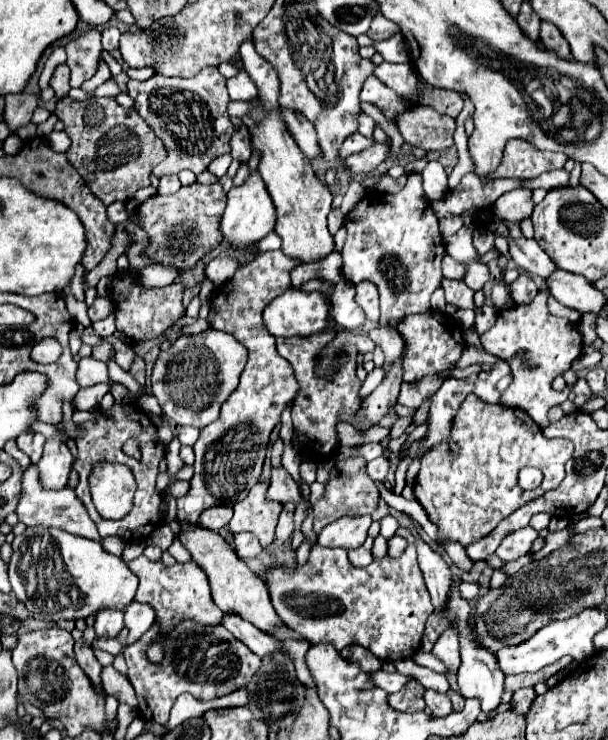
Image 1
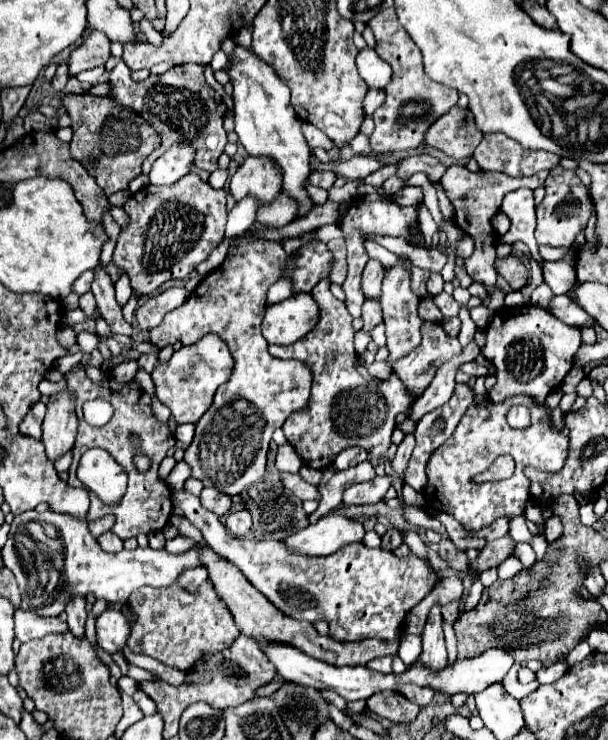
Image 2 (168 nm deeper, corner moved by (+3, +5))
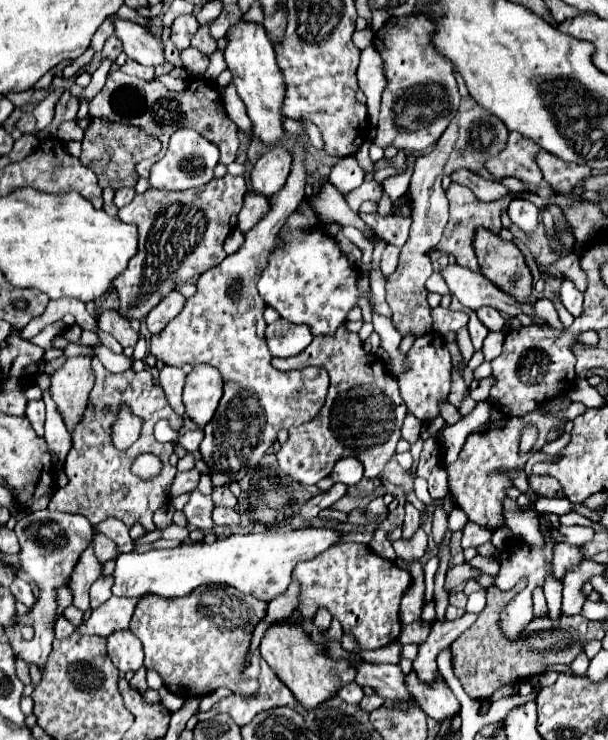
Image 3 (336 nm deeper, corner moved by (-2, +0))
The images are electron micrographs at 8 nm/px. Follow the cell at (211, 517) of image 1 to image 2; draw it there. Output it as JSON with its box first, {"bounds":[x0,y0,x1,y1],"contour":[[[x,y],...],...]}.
{"bounds":[201,488,231,516],"contour":[[[203,488],[201,492],[201,502],[207,510],[215,512],[217,516],[225,516],[229,514],[229,508],[231,508],[231,496],[229,494],[223,494],[215,488]]]}

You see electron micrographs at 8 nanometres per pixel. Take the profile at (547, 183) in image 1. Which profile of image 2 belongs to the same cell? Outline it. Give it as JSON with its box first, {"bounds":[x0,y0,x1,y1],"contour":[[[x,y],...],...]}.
{"bounds":[443,166,549,286],"contour":[[[465,166],[447,168],[447,172],[443,176],[443,188],[445,188],[447,198],[453,204],[453,210],[455,210],[455,224],[467,236],[471,236],[473,242],[475,242],[473,254],[465,260],[467,274],[473,280],[483,282],[487,286],[495,284],[495,280],[497,280],[495,268],[491,266],[491,262],[495,262],[495,248],[497,248],[497,234],[495,234],[495,230],[491,226],[491,216],[501,208],[503,196],[507,192],[517,190],[517,188],[529,188],[529,190],[543,188],[547,174],[549,172],[543,170],[543,172],[539,172],[535,176],[529,176],[529,178],[511,178],[507,174],[501,174],[501,172],[469,172]]]}

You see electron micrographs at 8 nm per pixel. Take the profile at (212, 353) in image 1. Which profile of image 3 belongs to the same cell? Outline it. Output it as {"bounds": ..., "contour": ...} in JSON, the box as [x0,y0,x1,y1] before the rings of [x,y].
{"bounds":[184,363,222,429],"contour":[[[202,363],[194,365],[186,375],[184,385],[184,407],[186,415],[196,423],[198,429],[212,419],[218,401],[222,397],[222,375],[216,367]]]}

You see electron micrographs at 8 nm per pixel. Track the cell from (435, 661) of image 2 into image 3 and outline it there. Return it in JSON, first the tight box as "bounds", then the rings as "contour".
{"bounds":[406,671,460,721],"contour":[[[410,671],[406,675],[406,683],[410,689],[410,695],[416,699],[420,709],[432,717],[434,721],[442,721],[446,717],[454,717],[460,711],[460,703],[454,697],[452,689],[448,687],[446,679],[438,673],[434,683],[420,683],[416,679],[416,671]]]}

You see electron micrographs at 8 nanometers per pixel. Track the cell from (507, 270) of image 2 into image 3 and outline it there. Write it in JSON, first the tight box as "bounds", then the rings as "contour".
{"bounds":[474,229,532,299],"contour":[[[478,229],[474,251],[482,275],[488,277],[494,285],[516,299],[526,299],[530,295],[532,275],[524,261],[524,255],[514,243],[506,243],[498,235],[486,229]]]}

